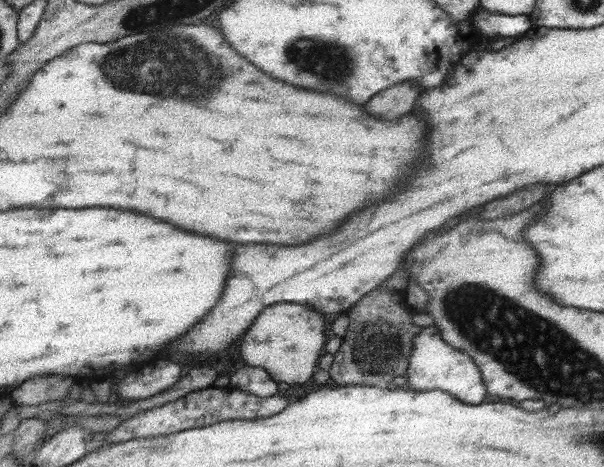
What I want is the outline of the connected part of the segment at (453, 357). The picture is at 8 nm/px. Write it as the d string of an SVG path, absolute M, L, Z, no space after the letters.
M425 326L413 339L413 352L410 353L410 363L407 364L406 374L409 389L413 391L429 391L441 389L459 397L459 401L467 401L469 405L483 403L486 386L482 382L481 371L474 364L471 356L453 349L442 340L435 326Z

